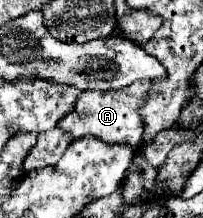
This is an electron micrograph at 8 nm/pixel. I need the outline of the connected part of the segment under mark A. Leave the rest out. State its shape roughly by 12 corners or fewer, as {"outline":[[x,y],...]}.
{"outline":[[150,81],[82,91],[56,127],[104,143],[142,141]]}

